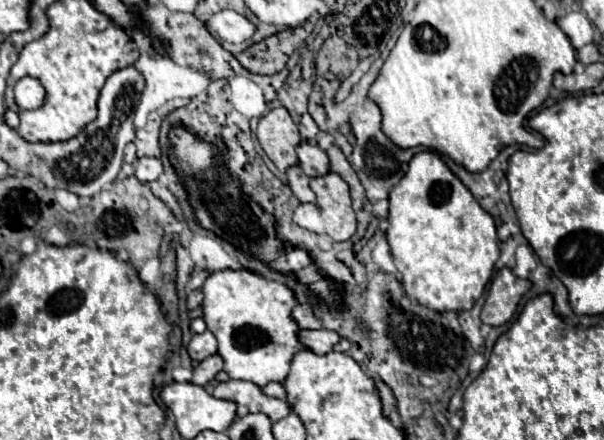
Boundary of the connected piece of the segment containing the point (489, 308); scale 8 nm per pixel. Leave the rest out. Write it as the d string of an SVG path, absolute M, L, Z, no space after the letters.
M501 269L491 281L481 321L487 325L505 325L517 311L521 295L529 291L531 283L513 275L511 269Z

